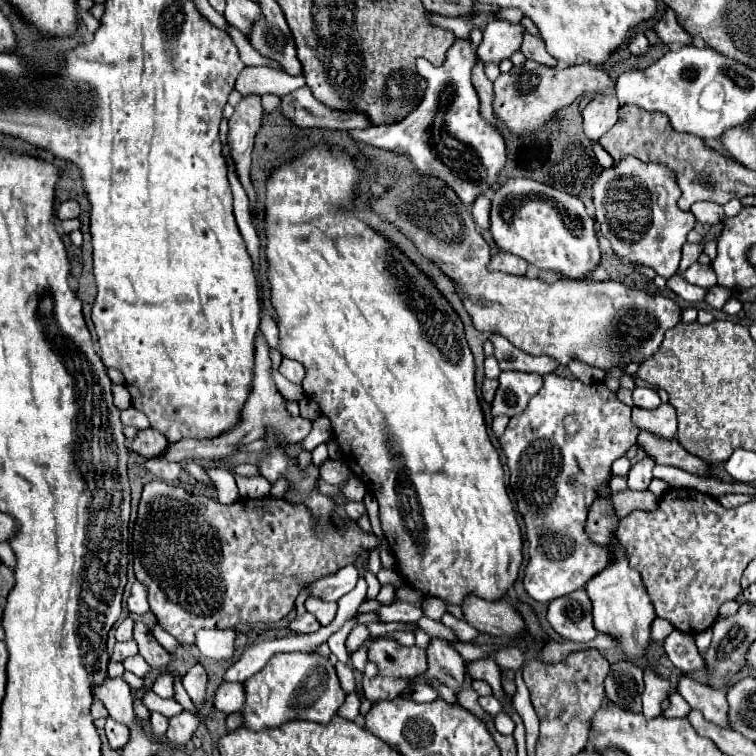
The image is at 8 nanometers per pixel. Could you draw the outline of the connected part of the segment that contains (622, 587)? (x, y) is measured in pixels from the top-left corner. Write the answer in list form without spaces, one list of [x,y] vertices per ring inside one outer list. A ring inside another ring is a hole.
[[[617,540],[609,544],[613,550],[613,566],[609,570],[603,570],[591,582],[587,582],[585,590],[593,602],[593,620],[595,620],[595,630],[609,634],[617,646],[627,654],[629,660],[645,656],[651,640],[651,622],[655,620],[655,610],[653,604],[643,588],[641,576],[629,568],[629,562],[625,562],[625,552],[621,546],[617,546]]]

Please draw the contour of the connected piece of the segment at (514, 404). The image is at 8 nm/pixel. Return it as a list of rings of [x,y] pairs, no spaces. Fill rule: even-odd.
[[[501,372],[499,388],[491,406],[493,416],[505,414],[515,416],[527,408],[527,402],[543,388],[541,374],[527,374],[527,372]]]

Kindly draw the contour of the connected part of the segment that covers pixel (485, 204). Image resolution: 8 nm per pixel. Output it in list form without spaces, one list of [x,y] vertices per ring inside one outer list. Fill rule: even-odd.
[[[485,192],[481,194],[481,198],[477,198],[477,202],[471,206],[471,214],[473,214],[473,220],[477,222],[479,230],[481,232],[487,232],[489,230],[489,210],[491,210],[491,198],[493,198],[493,192]]]

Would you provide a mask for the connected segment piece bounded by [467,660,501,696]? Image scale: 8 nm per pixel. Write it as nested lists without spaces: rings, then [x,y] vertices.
[[[493,660],[487,662],[469,662],[467,664],[467,674],[473,678],[481,678],[491,684],[493,694],[501,696],[501,684],[499,684],[499,666]]]

